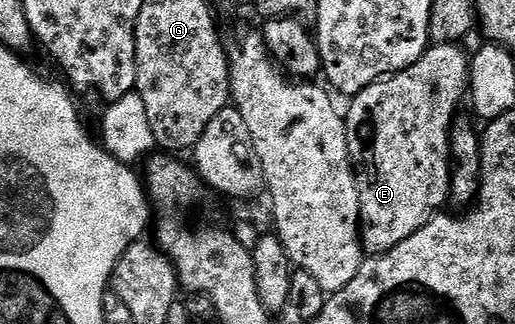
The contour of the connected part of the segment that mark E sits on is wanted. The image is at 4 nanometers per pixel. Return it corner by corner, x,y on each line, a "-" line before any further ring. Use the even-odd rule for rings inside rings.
431,44
417,62
413,62
405,70
378,80
377,83
369,85
365,90
361,90
356,96
350,97
351,109
345,112
347,126
347,141
349,142
349,154
351,155
351,166
355,170
355,180
359,184
359,223
361,225
361,239
363,250
368,257
383,256
389,250
393,250
405,238
417,234
421,226
428,224
440,211
442,204
446,205
449,200
449,178
451,177
451,147
449,138
451,137
451,124
454,122
457,113
460,111
459,103
464,103
469,92
469,77
471,74
471,61
468,53
462,52
459,44

